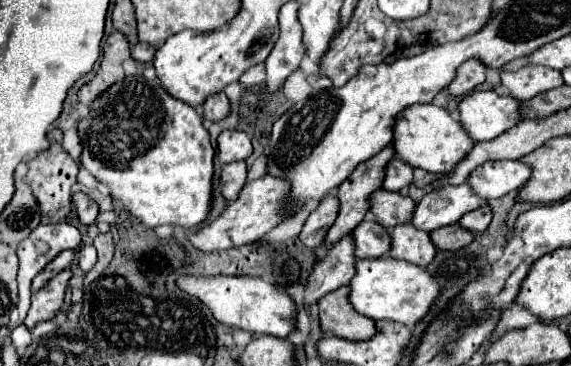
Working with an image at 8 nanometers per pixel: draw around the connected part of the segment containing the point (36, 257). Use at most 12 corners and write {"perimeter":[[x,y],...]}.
{"perimeter":[[62,221],[38,225],[18,243],[20,323],[30,309],[32,279],[80,231]]}

